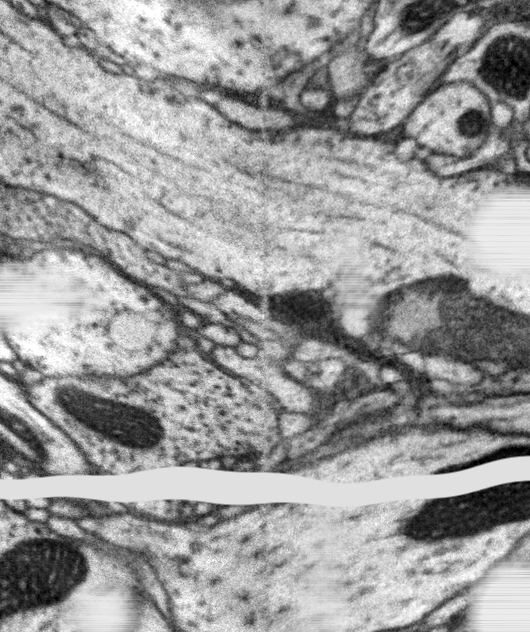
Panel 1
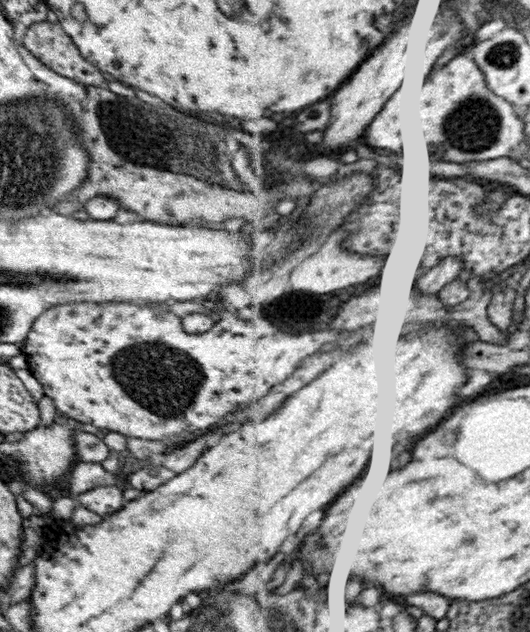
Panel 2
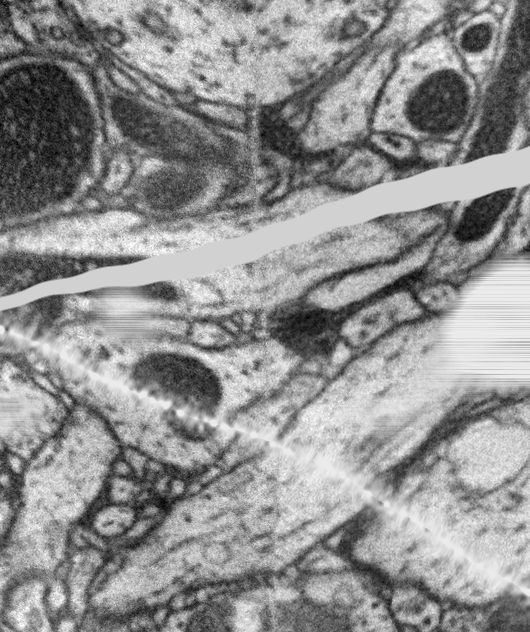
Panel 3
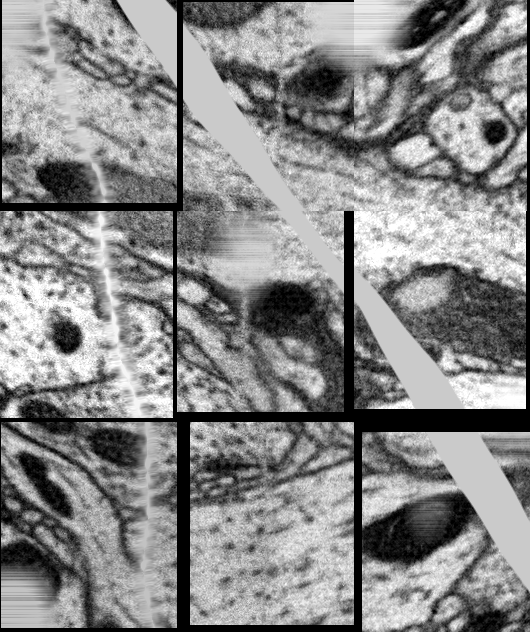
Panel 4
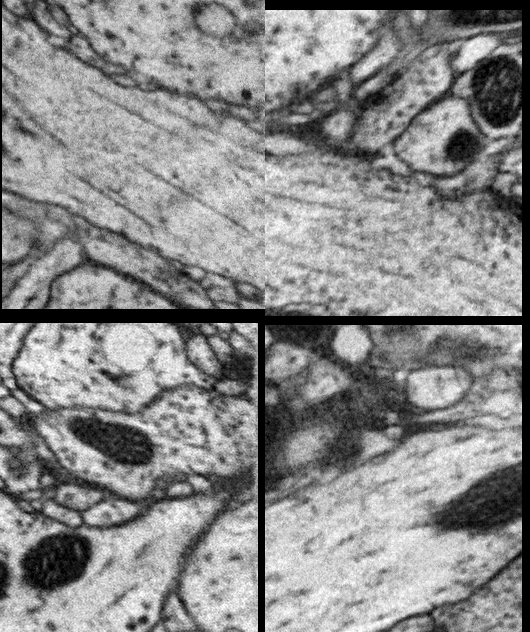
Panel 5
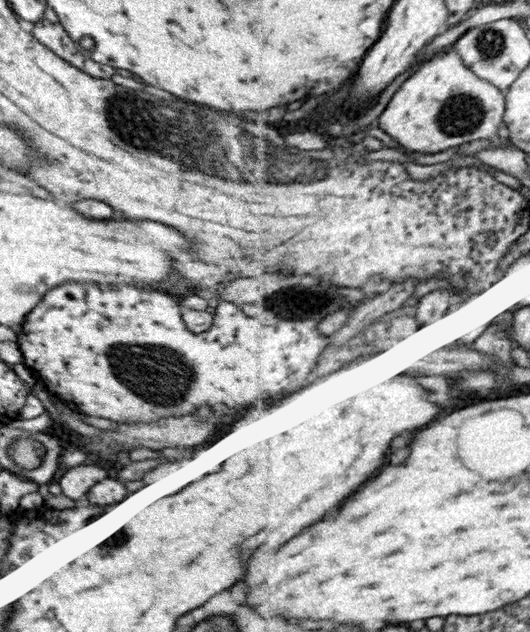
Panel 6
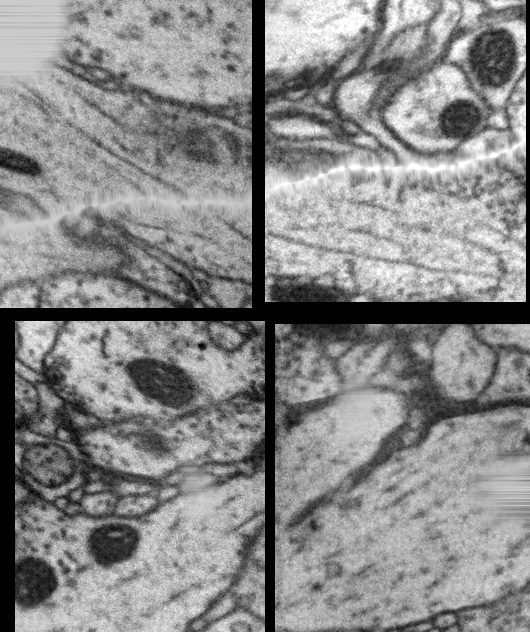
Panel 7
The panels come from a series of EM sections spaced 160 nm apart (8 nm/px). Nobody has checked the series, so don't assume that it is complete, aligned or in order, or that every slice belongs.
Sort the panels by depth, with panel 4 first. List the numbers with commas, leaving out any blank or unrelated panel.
4, 1, 5, 7, 6, 2, 3

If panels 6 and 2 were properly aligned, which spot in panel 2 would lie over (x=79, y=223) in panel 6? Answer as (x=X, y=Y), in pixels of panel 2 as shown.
(x=75, y=234)

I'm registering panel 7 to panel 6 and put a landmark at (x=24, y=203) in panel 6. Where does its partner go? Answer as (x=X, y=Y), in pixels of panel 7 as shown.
(x=13, y=213)

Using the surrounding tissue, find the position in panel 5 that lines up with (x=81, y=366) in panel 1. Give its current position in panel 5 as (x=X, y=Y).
(x=75, y=386)

